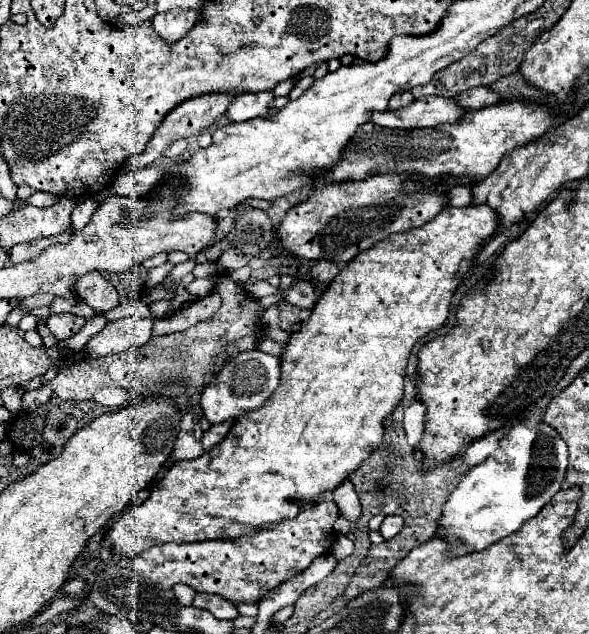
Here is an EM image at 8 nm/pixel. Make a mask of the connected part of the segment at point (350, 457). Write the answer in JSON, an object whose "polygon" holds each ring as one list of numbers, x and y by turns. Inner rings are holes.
{"polygon":[[446,205,430,223,390,235,354,257,332,279,308,321,288,339,280,363,280,383,270,399,260,409,236,419,226,439,214,449,196,459,176,461,166,467,164,477,152,485,150,497,112,521,106,533,110,549,126,559,158,543,238,539,284,519,294,519,302,505,340,487,380,447,384,419,394,411,404,393,406,363,414,343,434,327,444,325,462,275,470,271,476,253,496,227,496,213,486,205,462,209]]}

